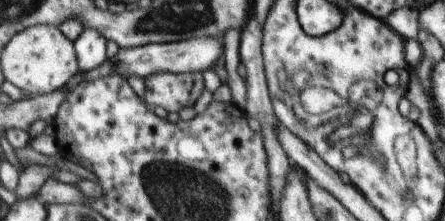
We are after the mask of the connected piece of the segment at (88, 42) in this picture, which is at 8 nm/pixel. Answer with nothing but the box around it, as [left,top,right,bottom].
[74,28,110,72]

